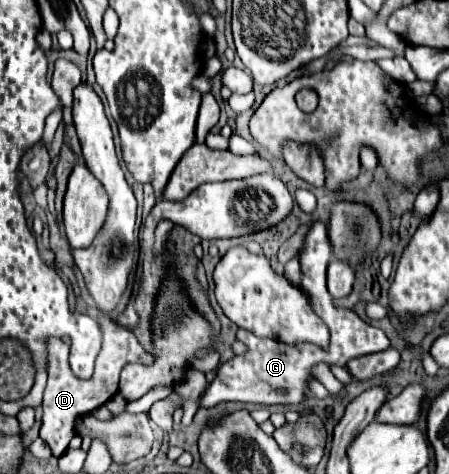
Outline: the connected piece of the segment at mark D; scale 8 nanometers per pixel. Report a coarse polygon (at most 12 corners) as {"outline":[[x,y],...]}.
{"outline":[[102,319],[102,349],[90,381],[51,338],[40,437],[60,457],[76,419],[118,391],[126,363],[150,365],[134,333]]}

